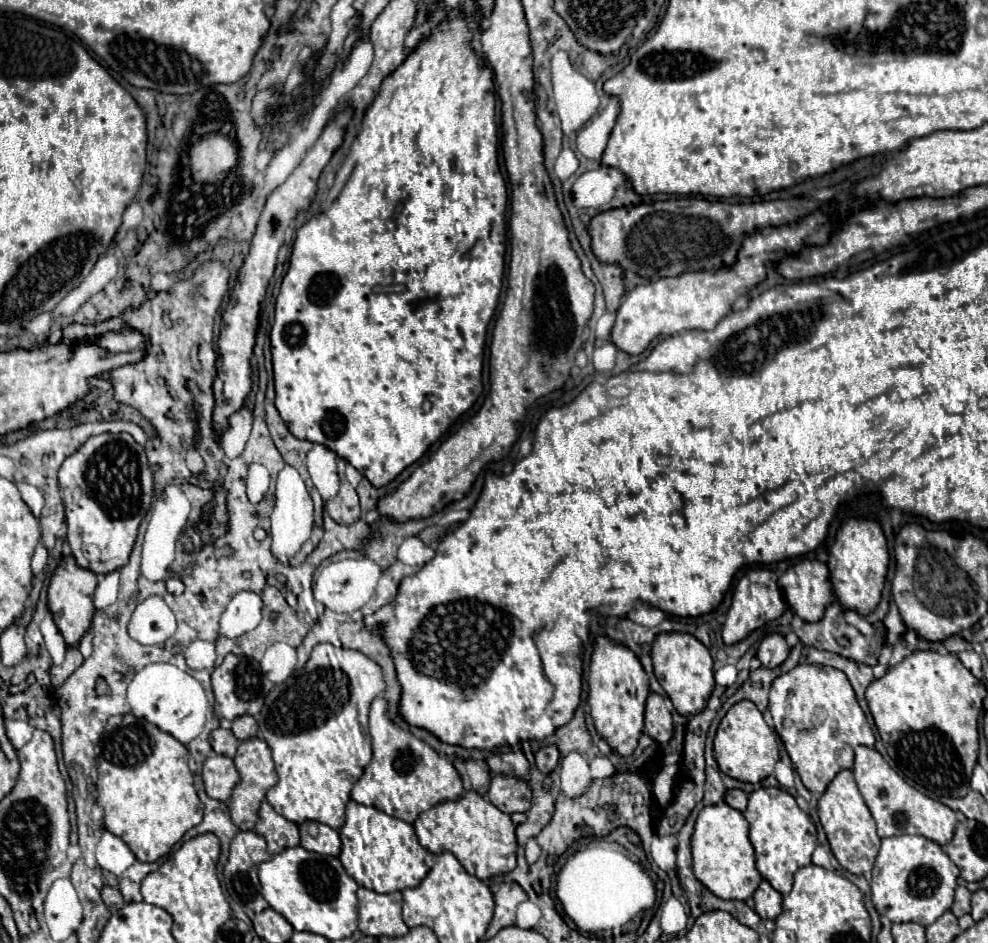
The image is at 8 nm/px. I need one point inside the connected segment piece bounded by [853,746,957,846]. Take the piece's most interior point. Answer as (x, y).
(898, 808)

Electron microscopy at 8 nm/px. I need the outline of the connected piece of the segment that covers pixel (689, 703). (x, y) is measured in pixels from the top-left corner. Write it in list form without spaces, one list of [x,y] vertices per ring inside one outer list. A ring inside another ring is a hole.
[[[659,634],[653,642],[653,670],[655,676],[659,680],[659,684],[663,686],[663,690],[667,692],[669,700],[673,702],[673,708],[681,714],[681,716],[691,716],[691,714],[699,714],[705,706],[707,700],[713,692],[713,660],[709,650],[691,634]]]

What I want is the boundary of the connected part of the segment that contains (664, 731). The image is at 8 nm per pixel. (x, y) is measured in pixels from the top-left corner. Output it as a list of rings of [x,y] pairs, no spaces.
[[[649,694],[649,698],[647,698],[645,730],[659,744],[667,744],[671,740],[671,736],[673,736],[671,712],[669,712],[669,708],[665,704],[665,698],[659,696],[659,694]]]

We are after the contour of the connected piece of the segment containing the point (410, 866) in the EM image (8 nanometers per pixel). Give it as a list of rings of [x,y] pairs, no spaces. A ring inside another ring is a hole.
[[[349,800],[347,820],[339,830],[341,836],[341,854],[339,860],[345,866],[345,872],[363,888],[369,888],[379,894],[389,894],[405,888],[415,888],[435,866],[437,856],[425,850],[411,824],[391,818],[385,812],[357,804]]]

